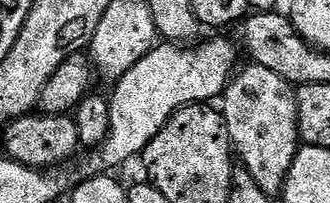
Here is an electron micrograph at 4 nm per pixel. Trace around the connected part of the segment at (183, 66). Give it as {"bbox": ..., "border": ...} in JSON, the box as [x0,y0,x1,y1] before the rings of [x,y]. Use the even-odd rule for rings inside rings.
{"bbox":[87,40,239,174],"border":[[[204,40],[194,46],[199,46],[199,48],[179,46],[174,42],[159,42],[148,54],[144,54],[144,58],[140,58],[140,62],[136,62],[136,66],[132,66],[132,70],[128,70],[128,74],[124,74],[118,79],[113,85],[114,93],[109,93],[108,96],[110,132],[107,134],[106,140],[97,145],[96,150],[91,151],[94,153],[87,158],[87,173],[98,174],[103,170],[114,170],[110,168],[118,168],[121,164],[128,163],[133,156],[134,159],[141,157],[152,142],[152,138],[156,138],[156,134],[160,134],[160,130],[164,130],[164,126],[174,117],[174,113],[179,112],[181,108],[187,108],[189,104],[206,104],[217,101],[221,97],[226,90],[226,85],[235,75],[234,63],[238,60],[239,49],[236,44],[236,49],[234,49],[234,44],[230,40]]]}

